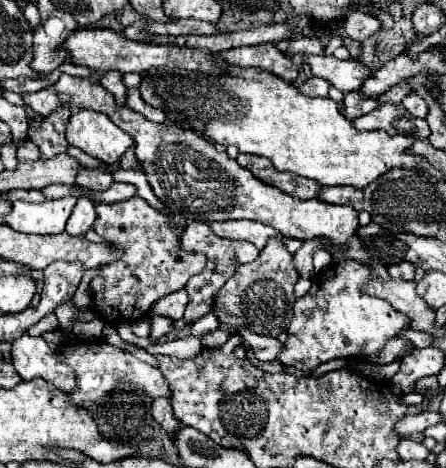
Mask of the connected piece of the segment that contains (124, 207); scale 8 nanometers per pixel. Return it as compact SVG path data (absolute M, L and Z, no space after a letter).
M137 195L121 203L97 205L95 211L95 233L125 251L119 261L103 265L91 281L93 311L107 325L119 327L149 317L151 307L159 299L183 289L189 277L205 267L205 255L179 249L181 231L185 231L185 219L181 215L165 215Z

